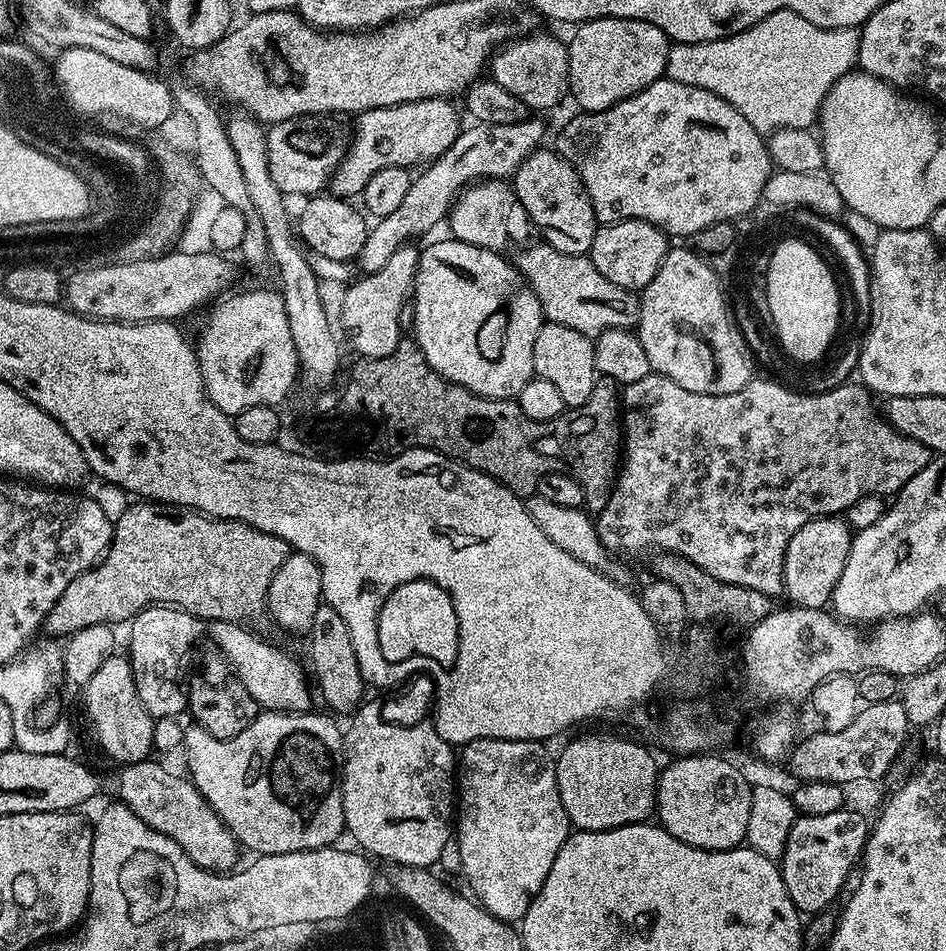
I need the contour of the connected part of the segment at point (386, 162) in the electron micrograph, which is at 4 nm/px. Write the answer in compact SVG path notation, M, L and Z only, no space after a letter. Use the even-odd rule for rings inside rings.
M430 98L386 106L359 113L355 117L356 129L352 132L352 145L347 145L344 157L332 173L331 195L341 198L359 197L366 182L386 166L411 169L412 164L427 165L439 158L458 138L462 127L460 116L451 99Z

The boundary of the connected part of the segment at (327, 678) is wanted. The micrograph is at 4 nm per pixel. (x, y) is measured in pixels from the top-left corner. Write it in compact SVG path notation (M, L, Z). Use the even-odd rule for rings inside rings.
M321 603L318 614L314 614L314 622L306 634L306 640L308 640L308 656L312 659L311 675L314 677L319 699L321 696L333 708L331 709L333 713L355 713L365 699L366 681L358 666L358 654L354 654L350 626L346 626L342 614L338 614L338 610L334 610L329 604Z

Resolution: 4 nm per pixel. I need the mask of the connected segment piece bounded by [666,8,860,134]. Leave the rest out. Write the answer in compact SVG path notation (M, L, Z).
M783 8L774 14L766 14L766 18L762 18L762 22L758 22L741 32L736 32L732 36L723 36L721 40L707 40L697 44L673 43L668 50L666 76L667 79L674 82L686 82L686 86L698 86L702 90L710 90L714 94L718 94L718 98L730 102L730 106L734 106L734 110L738 110L738 114L742 114L742 118L746 118L750 122L750 126L754 126L754 130L758 130L761 134L771 134L777 132L779 128L811 129L817 123L822 102L826 98L826 94L834 86L834 82L838 82L838 78L842 78L847 72L851 72L857 67L859 45L859 28L823 28L822 26L814 26L814 22L806 22L806 18L802 18L802 14Z

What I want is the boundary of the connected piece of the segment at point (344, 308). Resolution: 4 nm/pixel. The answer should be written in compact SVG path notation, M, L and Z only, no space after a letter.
M405 246L394 252L390 262L386 262L386 266L382 266L382 270L377 272L369 272L361 275L361 280L355 279L349 283L343 290L344 297L340 300L340 320L344 323L344 328L348 331L348 336L352 339L354 347L360 351L361 357L373 360L374 358L382 358L386 354L394 354L394 350L399 346L402 339L400 333L400 315L405 315L406 301L409 299L412 283L416 280L416 271L418 270L418 262L420 261L421 249L416 246Z

